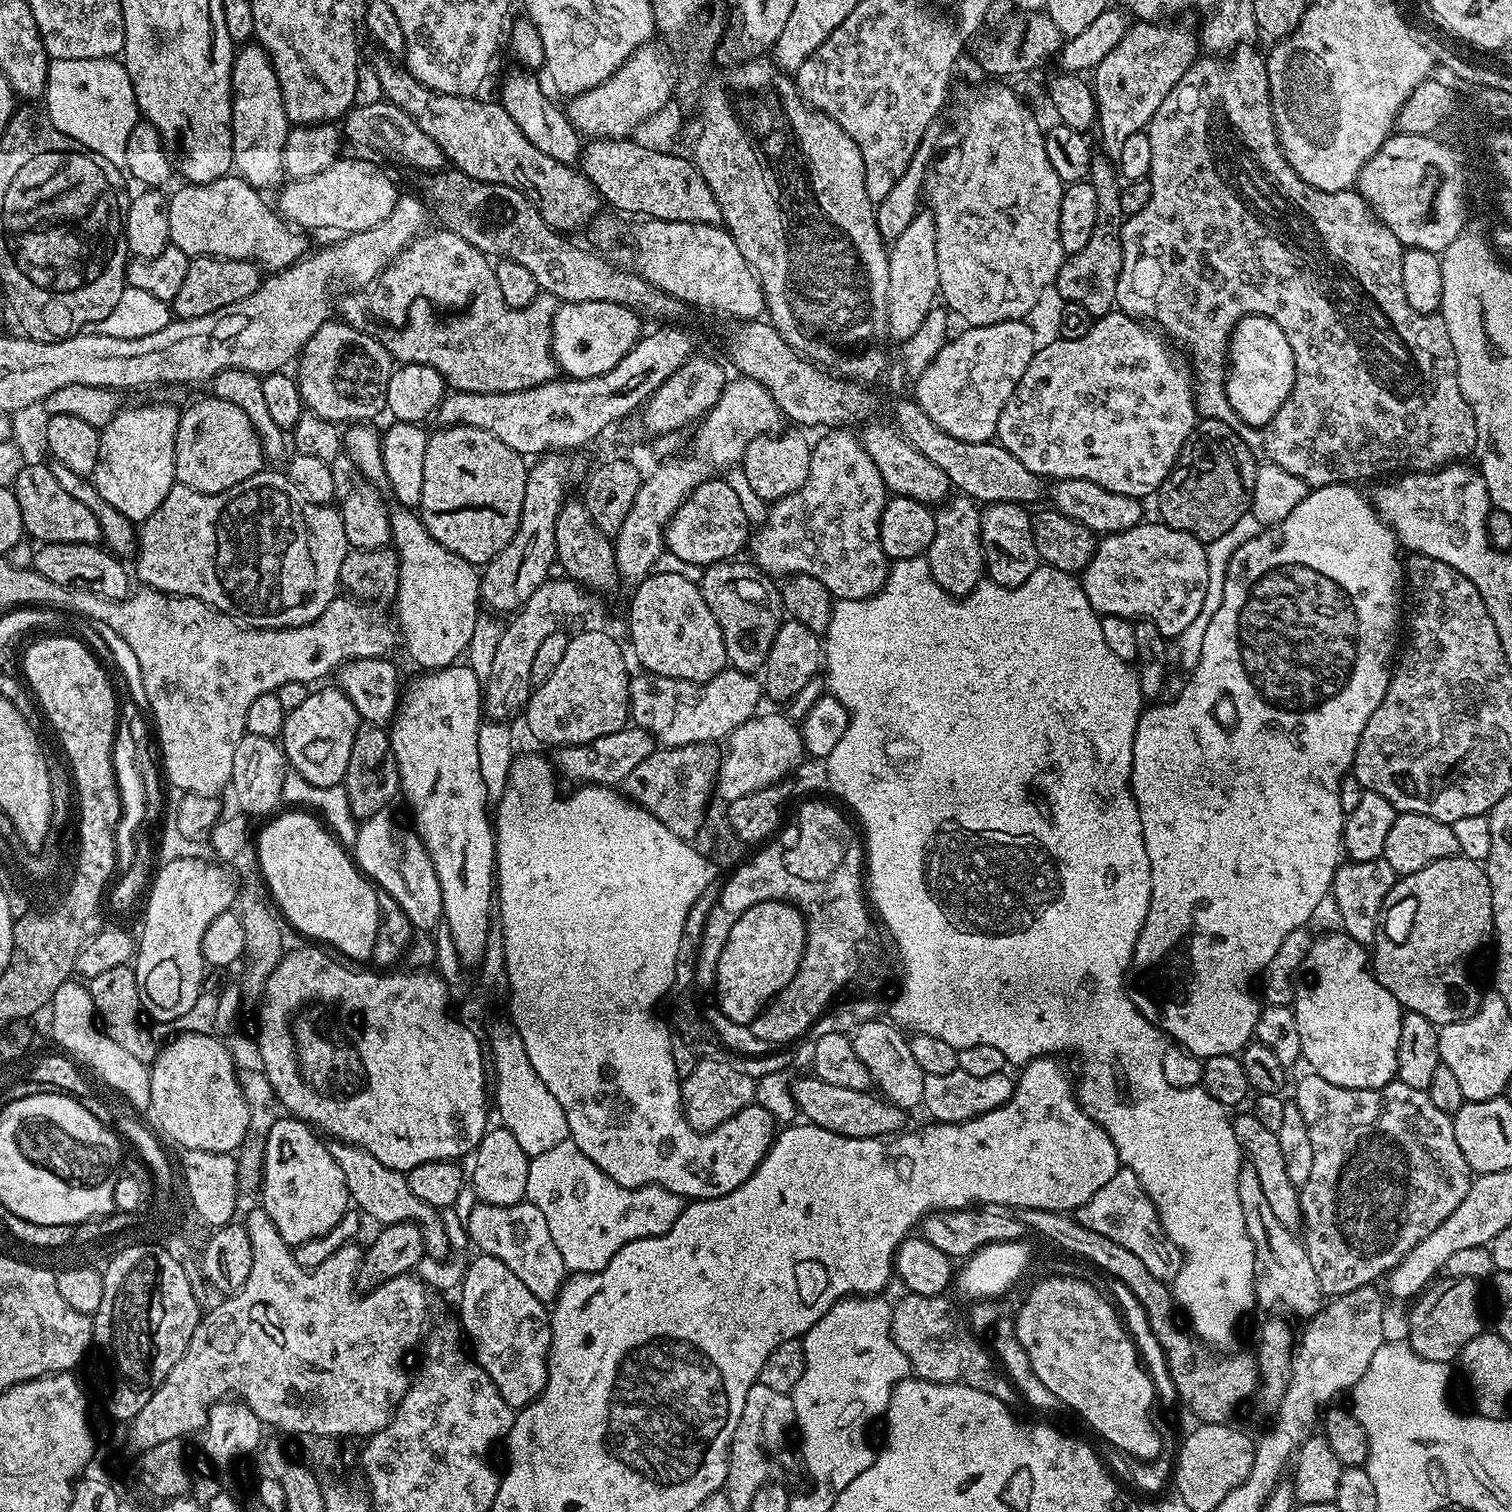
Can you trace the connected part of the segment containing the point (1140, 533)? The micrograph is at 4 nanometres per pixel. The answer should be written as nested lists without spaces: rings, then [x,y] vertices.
[[[1155,522],[1135,524],[1125,532],[1109,532],[1097,543],[1093,556],[1082,571],[1084,593],[1090,606],[1097,614],[1104,614],[1108,608],[1108,584],[1112,587],[1112,600],[1119,611],[1129,618],[1147,618],[1158,626],[1165,638],[1173,638],[1182,633],[1186,626],[1198,616],[1205,601],[1207,578],[1207,547],[1198,538],[1182,530],[1174,530],[1168,524]]]

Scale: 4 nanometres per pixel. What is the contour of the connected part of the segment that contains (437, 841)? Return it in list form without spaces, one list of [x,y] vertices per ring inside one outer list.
[[[455,662],[448,667],[425,671],[412,685],[407,685],[406,698],[402,707],[396,712],[390,724],[390,735],[392,737],[392,749],[398,762],[398,774],[400,775],[400,792],[408,799],[412,807],[412,820],[414,831],[426,846],[430,858],[434,862],[434,870],[438,874],[438,882],[442,886],[442,906],[444,907],[443,923],[446,930],[451,933],[454,942],[454,950],[458,954],[461,965],[479,965],[486,950],[487,934],[494,917],[494,885],[496,882],[496,838],[493,825],[490,823],[490,799],[487,794],[486,785],[482,780],[481,767],[478,764],[478,734],[482,723],[482,681],[475,676],[472,668],[464,662]]]

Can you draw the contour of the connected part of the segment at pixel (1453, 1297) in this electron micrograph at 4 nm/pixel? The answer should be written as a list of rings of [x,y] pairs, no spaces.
[[[1461,1276],[1444,1278],[1425,1288],[1411,1305],[1406,1343],[1422,1358],[1430,1358],[1430,1362],[1451,1365],[1466,1342],[1485,1331],[1486,1324],[1480,1317],[1480,1288],[1481,1281]]]

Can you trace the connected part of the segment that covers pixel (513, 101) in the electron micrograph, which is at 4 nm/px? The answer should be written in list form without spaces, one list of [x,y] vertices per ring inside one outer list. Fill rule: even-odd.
[[[510,73],[500,88],[498,103],[506,110],[506,114],[510,114],[510,118],[514,118],[518,130],[522,130],[524,137],[530,142],[534,142],[534,146],[538,146],[538,150],[542,150],[542,154],[550,154],[550,158],[554,158],[554,162],[563,164],[575,165],[579,161],[582,155],[581,132],[573,126],[567,111],[561,105],[559,108],[544,93],[543,86],[530,73]]]

